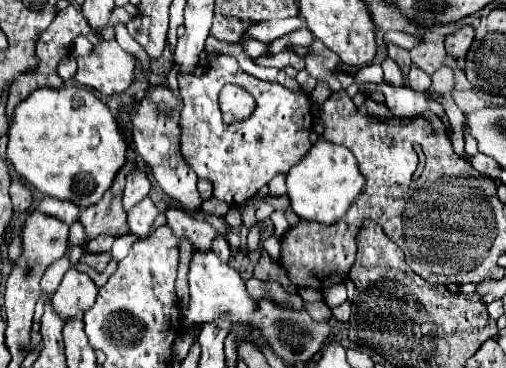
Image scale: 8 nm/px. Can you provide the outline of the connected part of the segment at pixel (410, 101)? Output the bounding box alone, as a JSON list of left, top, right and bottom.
[372,82,444,118]

